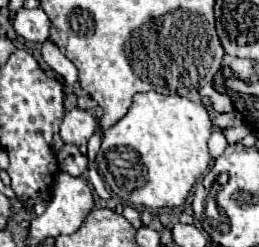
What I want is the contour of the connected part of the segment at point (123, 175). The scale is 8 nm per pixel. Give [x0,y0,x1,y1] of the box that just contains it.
[101,92,213,208]

